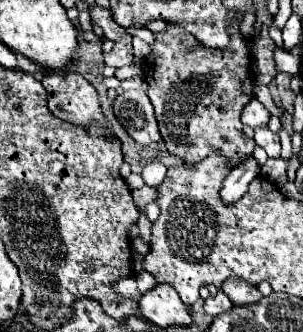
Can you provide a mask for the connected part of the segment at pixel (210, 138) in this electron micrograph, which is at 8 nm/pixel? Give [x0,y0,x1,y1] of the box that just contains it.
[144,24,254,166]

